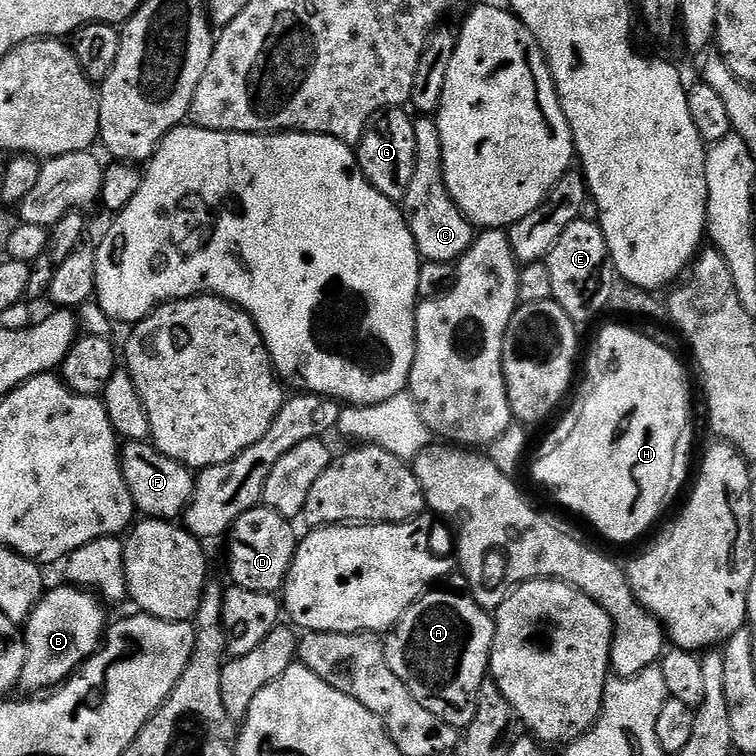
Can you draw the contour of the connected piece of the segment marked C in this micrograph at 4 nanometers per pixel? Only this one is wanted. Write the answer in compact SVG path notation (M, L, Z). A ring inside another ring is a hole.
M417 119L414 138L416 139L416 169L414 178L410 181L410 190L406 190L406 198L402 201L404 221L408 224L410 234L414 234L414 242L420 252L421 261L455 265L466 254L466 250L470 250L478 232L462 214L462 210L458 210L458 206L446 190L442 166L442 138L435 119Z

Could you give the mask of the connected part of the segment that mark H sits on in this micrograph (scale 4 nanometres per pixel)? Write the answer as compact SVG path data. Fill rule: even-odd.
M612 324L604 328L596 336L592 344L592 353L588 356L588 373L584 376L584 401L580 404L580 413L576 416L576 425L568 432L568 437L561 444L556 444L532 468L532 476L544 488L552 491L552 496L564 508L585 516L608 540L617 540L620 544L628 544L636 540L656 519L664 508L664 503L676 492L676 487L684 480L688 472L688 451L692 448L692 436L688 433L688 423L692 420L692 400L688 397L688 380L684 377L684 368L680 365L681 357L675 352L658 346L658 342L650 342L643 331L623 328L620 324Z

